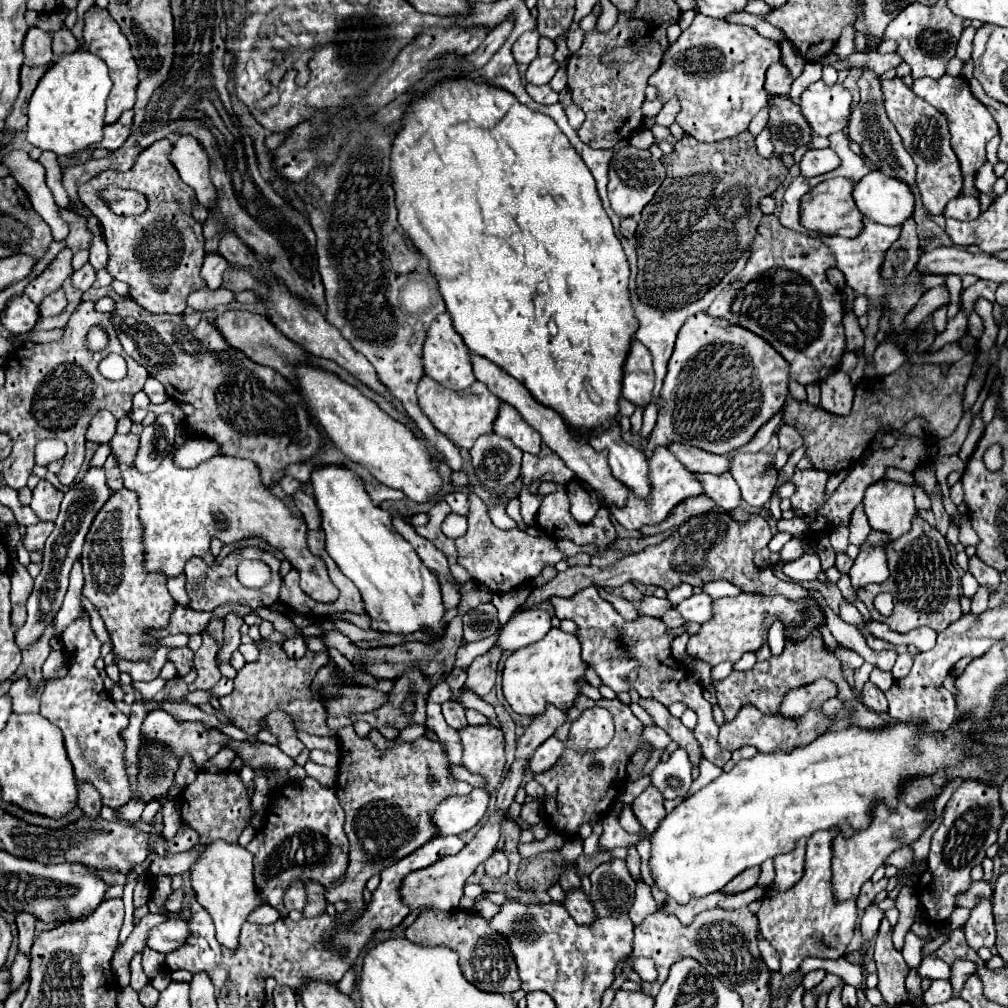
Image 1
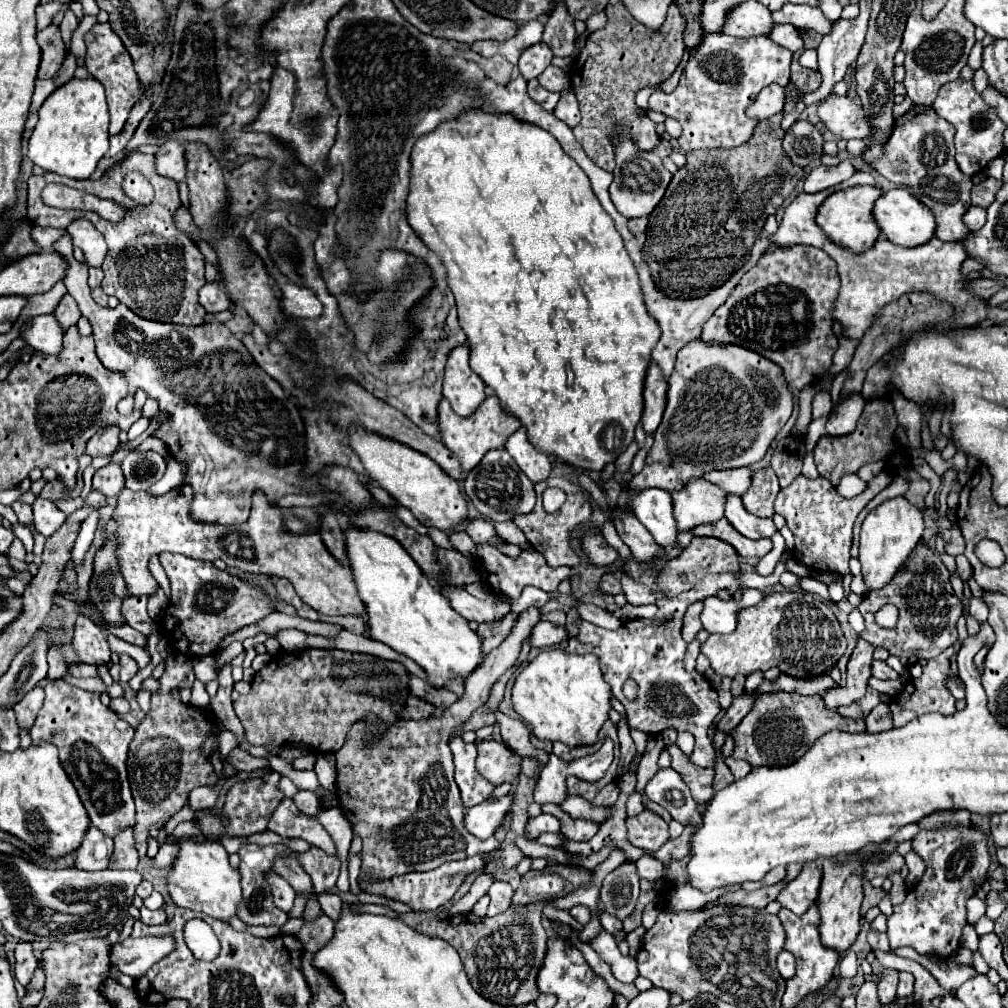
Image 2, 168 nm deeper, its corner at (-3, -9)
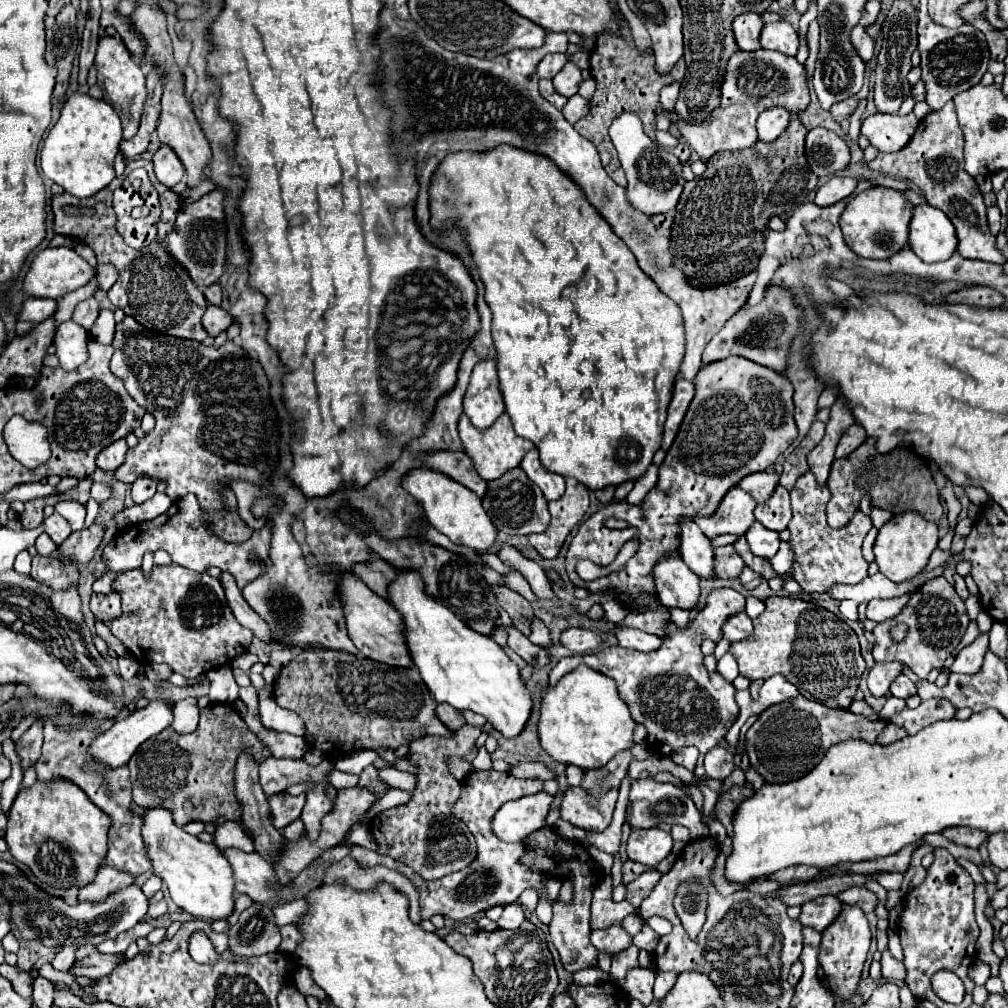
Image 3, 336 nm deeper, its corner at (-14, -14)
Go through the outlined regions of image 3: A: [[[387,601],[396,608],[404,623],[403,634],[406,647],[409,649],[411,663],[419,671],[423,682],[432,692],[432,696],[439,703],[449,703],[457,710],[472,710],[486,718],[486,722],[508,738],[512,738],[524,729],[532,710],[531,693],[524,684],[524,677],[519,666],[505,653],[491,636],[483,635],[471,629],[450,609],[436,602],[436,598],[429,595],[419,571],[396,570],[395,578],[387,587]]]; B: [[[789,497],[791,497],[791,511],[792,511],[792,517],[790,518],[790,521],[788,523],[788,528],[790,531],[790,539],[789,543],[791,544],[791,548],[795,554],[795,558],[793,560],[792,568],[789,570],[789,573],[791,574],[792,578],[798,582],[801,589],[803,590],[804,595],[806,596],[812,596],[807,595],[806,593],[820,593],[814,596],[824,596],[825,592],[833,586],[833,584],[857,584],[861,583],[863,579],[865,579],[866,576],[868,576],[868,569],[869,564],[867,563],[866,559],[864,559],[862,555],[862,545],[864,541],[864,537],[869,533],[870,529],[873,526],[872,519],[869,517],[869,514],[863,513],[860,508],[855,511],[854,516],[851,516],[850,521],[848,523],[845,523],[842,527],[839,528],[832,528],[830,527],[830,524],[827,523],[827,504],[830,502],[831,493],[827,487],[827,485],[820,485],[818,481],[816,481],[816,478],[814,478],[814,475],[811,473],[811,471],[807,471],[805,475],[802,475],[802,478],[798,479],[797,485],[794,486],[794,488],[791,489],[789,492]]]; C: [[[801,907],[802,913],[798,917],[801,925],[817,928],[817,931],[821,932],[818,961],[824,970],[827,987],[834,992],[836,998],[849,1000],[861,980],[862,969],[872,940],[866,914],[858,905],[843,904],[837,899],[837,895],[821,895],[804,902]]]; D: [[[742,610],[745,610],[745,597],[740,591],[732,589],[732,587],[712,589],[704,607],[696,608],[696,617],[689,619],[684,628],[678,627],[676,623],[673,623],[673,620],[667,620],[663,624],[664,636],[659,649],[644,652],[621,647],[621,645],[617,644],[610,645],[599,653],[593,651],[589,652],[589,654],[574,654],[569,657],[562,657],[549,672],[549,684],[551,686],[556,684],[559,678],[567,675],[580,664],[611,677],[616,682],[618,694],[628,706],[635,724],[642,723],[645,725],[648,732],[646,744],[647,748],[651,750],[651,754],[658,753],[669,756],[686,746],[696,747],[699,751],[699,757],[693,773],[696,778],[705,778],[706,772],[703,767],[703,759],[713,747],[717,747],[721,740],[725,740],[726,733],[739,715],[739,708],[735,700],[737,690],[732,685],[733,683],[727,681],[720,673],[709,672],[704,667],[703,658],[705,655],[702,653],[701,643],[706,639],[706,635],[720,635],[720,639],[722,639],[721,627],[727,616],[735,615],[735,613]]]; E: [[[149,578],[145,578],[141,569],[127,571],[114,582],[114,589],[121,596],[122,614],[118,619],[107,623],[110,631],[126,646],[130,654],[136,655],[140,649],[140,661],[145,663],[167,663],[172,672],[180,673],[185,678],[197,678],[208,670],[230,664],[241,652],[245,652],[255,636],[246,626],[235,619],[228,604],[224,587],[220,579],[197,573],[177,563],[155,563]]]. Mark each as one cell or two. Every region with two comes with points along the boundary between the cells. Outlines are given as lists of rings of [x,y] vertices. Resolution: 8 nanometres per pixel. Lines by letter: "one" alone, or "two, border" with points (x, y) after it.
A: one
B: one
C: two, border (843, 904), (837, 916), (821, 932)
D: one
E: one

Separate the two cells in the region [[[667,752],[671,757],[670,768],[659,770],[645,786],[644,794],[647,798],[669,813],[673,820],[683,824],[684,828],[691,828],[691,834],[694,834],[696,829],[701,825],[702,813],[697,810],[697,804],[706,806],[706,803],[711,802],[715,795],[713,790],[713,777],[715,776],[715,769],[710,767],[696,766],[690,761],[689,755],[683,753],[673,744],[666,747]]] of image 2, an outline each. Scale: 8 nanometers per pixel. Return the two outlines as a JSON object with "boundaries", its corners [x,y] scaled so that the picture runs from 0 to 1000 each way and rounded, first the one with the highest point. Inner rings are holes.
{"boundaries":[[[[670,737],[661,743],[666,751],[665,761],[677,769],[678,777],[682,778],[688,794],[695,800],[700,800],[700,797],[705,796],[710,787],[707,784],[709,763],[690,760],[685,755],[684,749],[678,747]]],[[[668,762],[654,764],[642,776],[639,785],[642,792],[656,799],[668,813],[678,817],[679,821],[686,821],[686,827],[695,818],[696,807],[691,804],[691,797],[682,778],[678,777],[677,769]]]]}

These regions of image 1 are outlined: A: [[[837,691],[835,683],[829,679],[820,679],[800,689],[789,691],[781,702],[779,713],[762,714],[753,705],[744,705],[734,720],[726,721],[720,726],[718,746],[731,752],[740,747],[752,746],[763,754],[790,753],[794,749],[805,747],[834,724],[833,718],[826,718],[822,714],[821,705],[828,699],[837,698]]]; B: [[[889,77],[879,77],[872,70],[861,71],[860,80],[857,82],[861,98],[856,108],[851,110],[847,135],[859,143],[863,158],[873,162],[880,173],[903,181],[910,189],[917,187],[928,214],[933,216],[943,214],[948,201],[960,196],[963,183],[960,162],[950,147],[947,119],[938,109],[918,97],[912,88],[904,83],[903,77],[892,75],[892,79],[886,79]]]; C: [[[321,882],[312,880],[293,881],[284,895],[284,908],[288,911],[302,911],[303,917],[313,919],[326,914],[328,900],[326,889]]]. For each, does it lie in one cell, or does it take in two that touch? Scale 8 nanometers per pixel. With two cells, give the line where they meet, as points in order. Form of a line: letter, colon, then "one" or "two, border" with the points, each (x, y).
A: two, border (820, 708), (810, 708), (798, 717), (787, 717), (778, 713)
B: two, border (882, 77), (880, 90), (885, 113), (915, 164), (917, 186)
C: two, border (303, 881), (306, 889), (306, 903), (303, 911)

